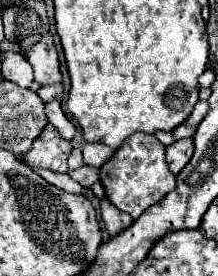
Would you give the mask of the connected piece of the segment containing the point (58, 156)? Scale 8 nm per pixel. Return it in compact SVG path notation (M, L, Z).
M46 124L42 134L34 140L32 148L22 154L22 162L30 168L46 168L54 172L68 172L66 158L72 152L72 144L64 140L52 124Z

